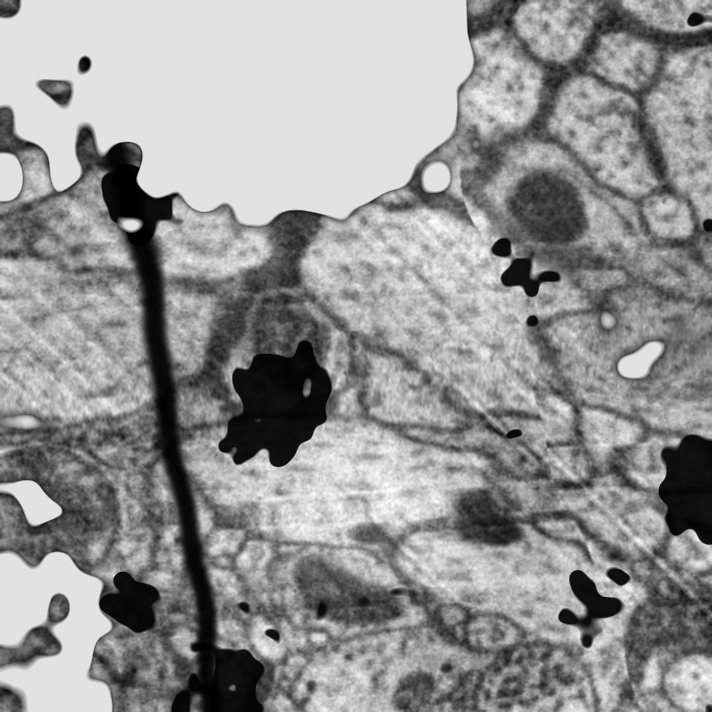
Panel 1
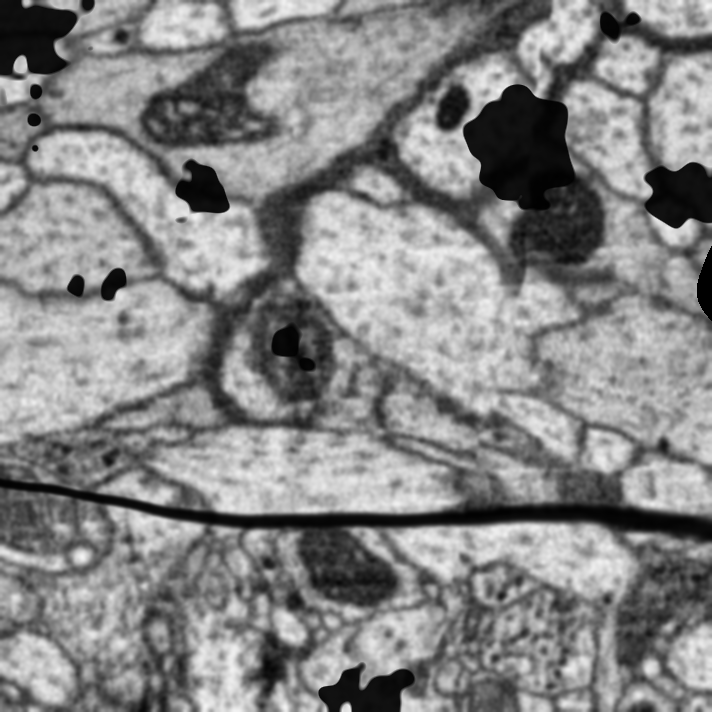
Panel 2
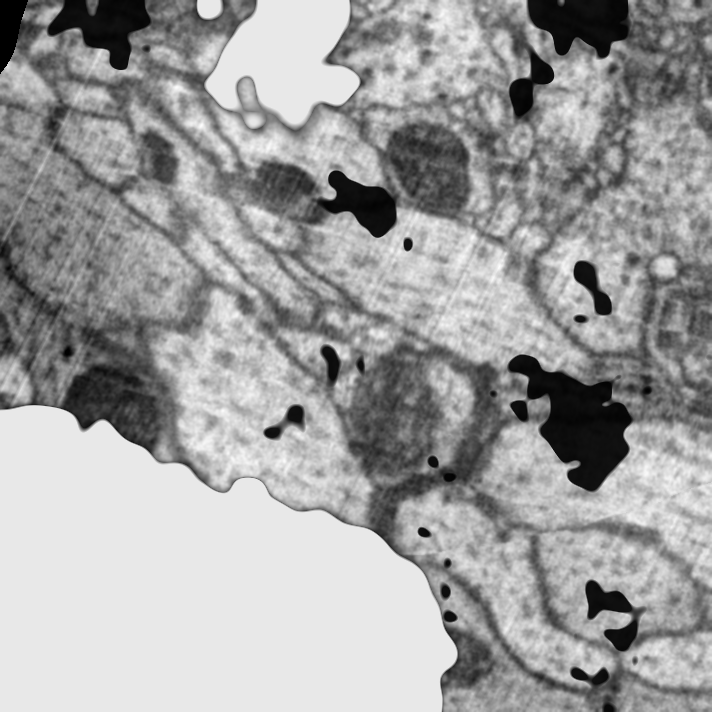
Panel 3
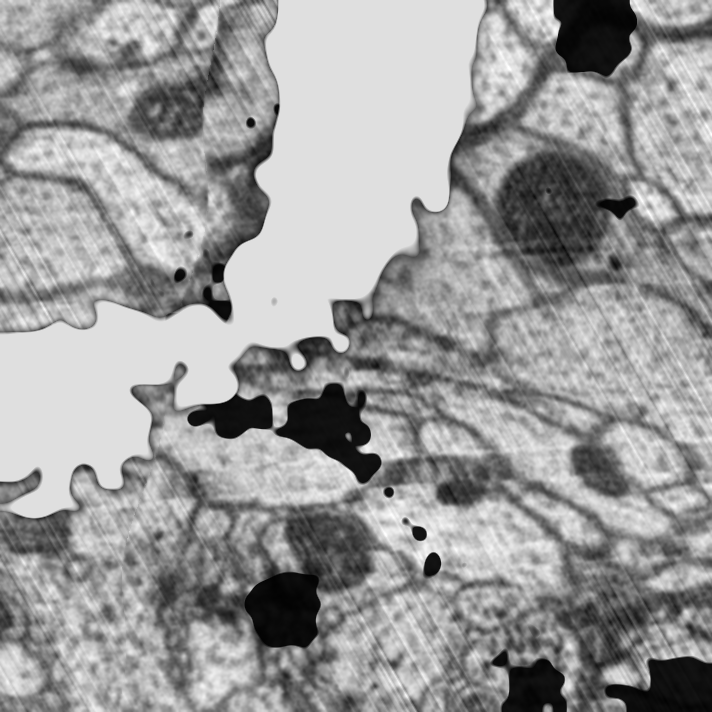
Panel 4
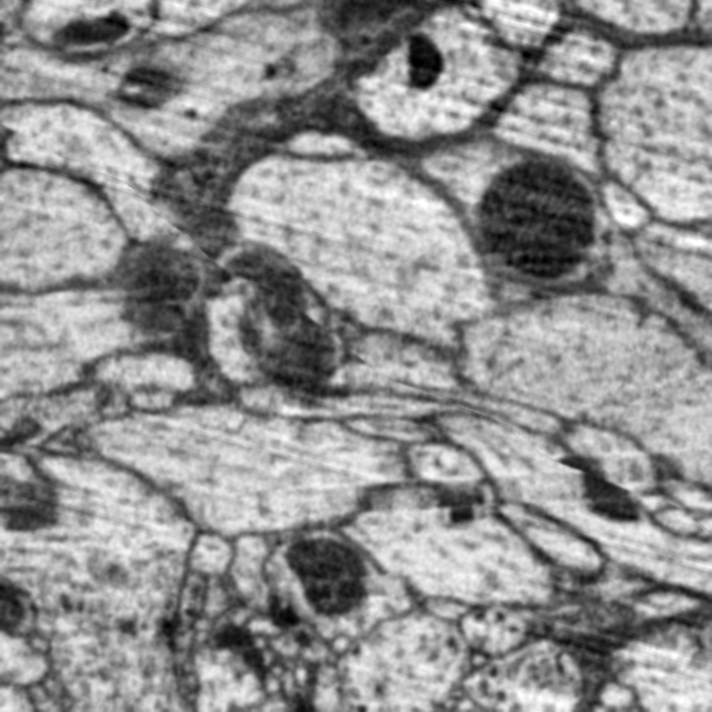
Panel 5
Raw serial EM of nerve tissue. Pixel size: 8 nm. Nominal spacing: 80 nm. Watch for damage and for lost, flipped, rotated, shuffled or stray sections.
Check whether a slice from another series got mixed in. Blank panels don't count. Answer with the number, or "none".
none

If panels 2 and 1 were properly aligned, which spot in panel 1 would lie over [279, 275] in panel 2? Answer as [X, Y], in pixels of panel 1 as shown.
[266, 269]

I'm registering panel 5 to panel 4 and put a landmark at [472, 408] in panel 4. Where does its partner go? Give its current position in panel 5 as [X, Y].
[482, 432]

